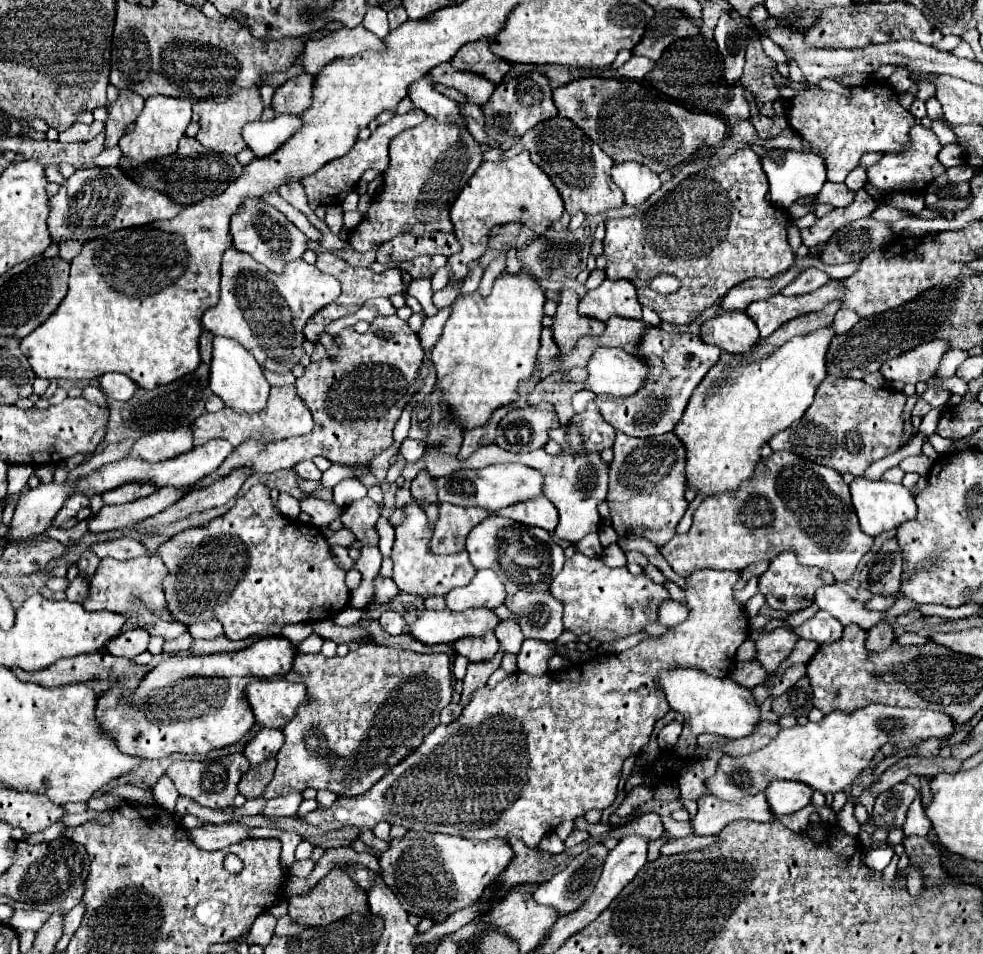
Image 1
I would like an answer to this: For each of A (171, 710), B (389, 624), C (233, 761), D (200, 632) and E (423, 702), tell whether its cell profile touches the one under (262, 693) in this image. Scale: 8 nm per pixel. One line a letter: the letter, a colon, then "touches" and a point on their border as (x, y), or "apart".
A: touches (247, 697)
B: apart
C: apart
D: apart
E: touches (302, 704)

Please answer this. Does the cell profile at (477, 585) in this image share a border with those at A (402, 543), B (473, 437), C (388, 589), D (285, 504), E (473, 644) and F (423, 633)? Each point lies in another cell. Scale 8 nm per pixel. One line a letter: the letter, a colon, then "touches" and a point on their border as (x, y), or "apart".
A: touches (462, 586)
B: apart
C: apart
D: apart
E: apart
F: touches (469, 608)

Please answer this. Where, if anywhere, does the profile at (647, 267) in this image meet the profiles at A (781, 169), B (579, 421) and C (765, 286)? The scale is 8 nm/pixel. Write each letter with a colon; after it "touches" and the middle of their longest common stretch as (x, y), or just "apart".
A: touches (765, 174)
B: apart
C: touches (752, 278)

